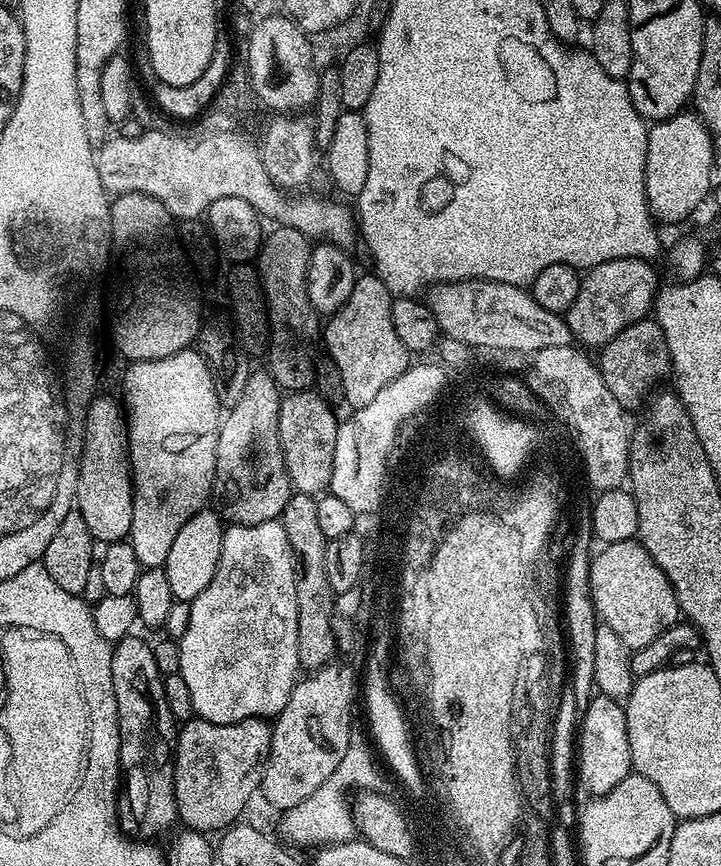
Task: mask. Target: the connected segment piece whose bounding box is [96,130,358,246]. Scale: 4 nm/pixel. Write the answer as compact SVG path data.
M145 130L142 138L122 138L118 134L113 135L105 139L96 152L98 178L102 178L102 186L110 194L142 192L152 196L158 202L162 202L169 216L177 221L203 217L208 208L214 206L214 202L218 202L218 198L246 198L246 202L250 202L250 206L254 206L254 210L259 212L265 221L276 220L272 222L285 228L297 228L304 236L317 236L317 241L348 246L351 245L352 239L357 239L358 224L349 205L348 209L336 200L319 200L316 196L289 194L285 189L279 188L270 178L270 174L266 174L266 166L262 162L255 139L243 136L240 130L209 132L201 137L201 140L187 140L184 136L171 136L168 132L152 130Z

